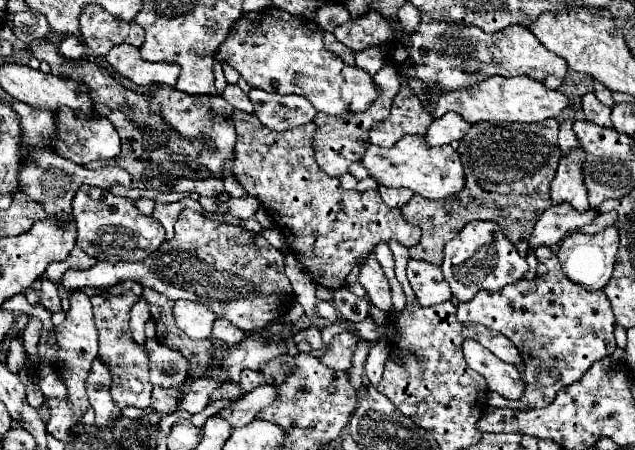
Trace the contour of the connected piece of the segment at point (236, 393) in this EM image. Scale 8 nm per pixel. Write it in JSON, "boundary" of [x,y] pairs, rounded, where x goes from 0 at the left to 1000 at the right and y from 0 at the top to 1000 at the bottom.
{"boundary":[[[372,851],[350,856],[334,873],[334,887],[362,887],[362,891],[369,891],[369,887],[381,887],[381,882],[384,882],[384,869]]]}

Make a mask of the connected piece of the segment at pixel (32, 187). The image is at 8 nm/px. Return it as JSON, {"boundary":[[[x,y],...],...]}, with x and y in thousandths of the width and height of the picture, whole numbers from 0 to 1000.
{"boundary":[[[22,222],[19,236],[33,260],[31,280],[36,291],[33,331],[41,349],[38,353],[38,376],[31,376],[31,420],[38,429],[44,429],[44,438],[50,438],[50,447],[63,451],[69,460],[69,469],[79,482],[91,487],[91,491],[104,491],[107,482],[113,482],[113,442],[117,442],[117,433],[120,433],[120,424],[126,416],[173,420],[176,411],[189,407],[189,411],[195,411],[202,420],[249,420],[255,429],[299,429],[299,424],[309,424],[312,433],[324,433],[324,438],[337,438],[340,429],[353,429],[353,402],[350,398],[337,398],[337,393],[331,393],[324,402],[280,398],[280,402],[271,402],[265,411],[255,411],[246,398],[239,398],[239,402],[208,398],[186,367],[170,367],[170,371],[161,371],[161,376],[126,371],[126,367],[107,358],[107,353],[98,353],[91,340],[82,340],[82,331],[69,327],[69,313],[76,313],[76,304],[82,304],[82,278],[85,278],[82,247],[71,240],[50,238],[28,222]]]}

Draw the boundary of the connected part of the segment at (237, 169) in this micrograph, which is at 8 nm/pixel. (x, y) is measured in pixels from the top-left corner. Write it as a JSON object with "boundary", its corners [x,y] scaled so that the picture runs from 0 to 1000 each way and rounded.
{"boundary":[[[369,247],[365,260],[372,287],[369,393],[387,420],[391,433],[400,433],[413,447],[413,460],[422,469],[422,478],[431,482],[438,509],[447,518],[460,567],[488,602],[491,620],[501,633],[510,633],[517,642],[543,636],[545,616],[559,591],[561,576],[567,567],[589,567],[586,553],[598,536],[624,531],[643,551],[661,536],[661,504],[643,496],[627,464],[608,460],[592,420],[576,429],[542,424],[535,420],[532,398],[504,384],[504,371],[498,367],[498,358],[491,358],[491,291],[498,291],[491,273],[460,282],[450,291],[428,291],[416,282],[403,256]]]}

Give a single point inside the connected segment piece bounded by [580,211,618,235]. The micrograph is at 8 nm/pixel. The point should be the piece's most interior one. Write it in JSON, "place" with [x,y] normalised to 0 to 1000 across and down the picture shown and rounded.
{"place":[951,489]}

